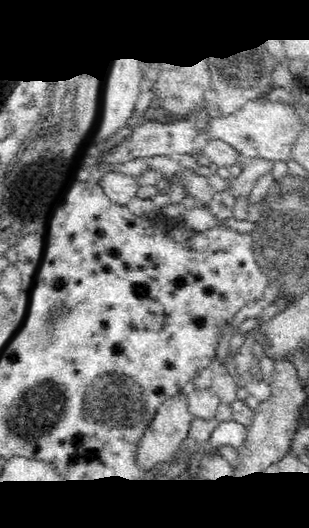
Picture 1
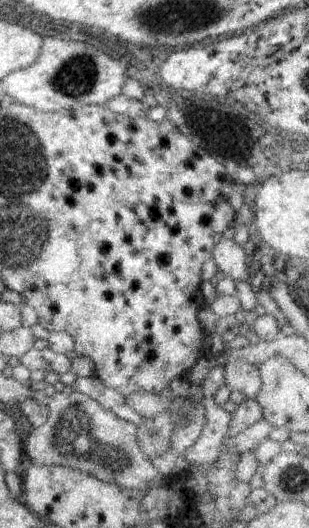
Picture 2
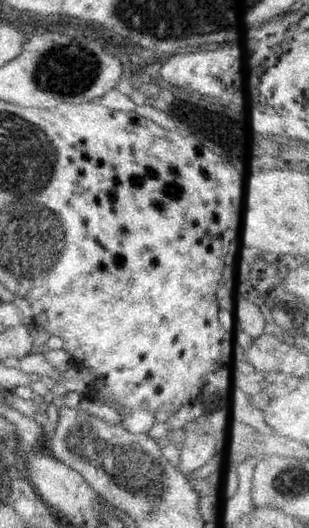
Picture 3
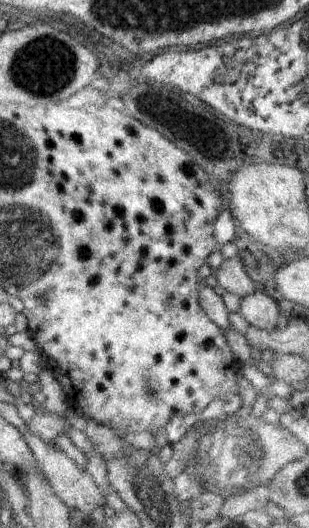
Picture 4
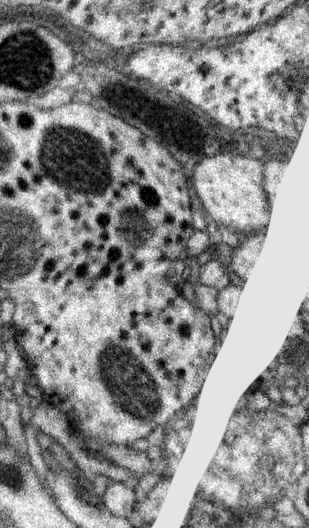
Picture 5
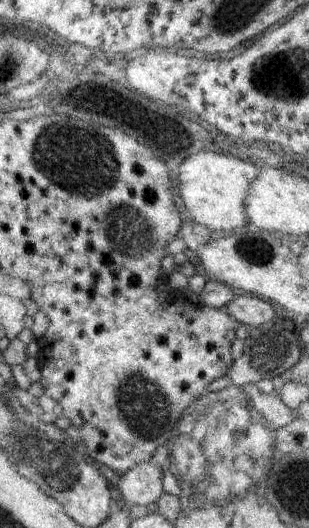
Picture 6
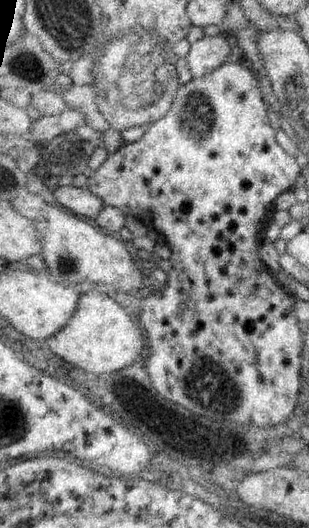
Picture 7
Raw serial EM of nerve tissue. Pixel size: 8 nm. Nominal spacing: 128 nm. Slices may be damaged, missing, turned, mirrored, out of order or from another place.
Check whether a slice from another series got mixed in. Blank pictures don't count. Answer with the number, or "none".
none

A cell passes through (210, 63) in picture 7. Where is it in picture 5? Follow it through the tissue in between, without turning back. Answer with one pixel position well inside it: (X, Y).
(120, 499)

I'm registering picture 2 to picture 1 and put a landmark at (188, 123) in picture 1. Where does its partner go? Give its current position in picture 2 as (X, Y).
(290, 310)

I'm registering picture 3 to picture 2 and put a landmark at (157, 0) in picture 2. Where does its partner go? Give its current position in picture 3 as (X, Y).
(168, 1)

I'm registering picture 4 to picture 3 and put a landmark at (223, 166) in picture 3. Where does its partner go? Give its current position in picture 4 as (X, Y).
(204, 164)

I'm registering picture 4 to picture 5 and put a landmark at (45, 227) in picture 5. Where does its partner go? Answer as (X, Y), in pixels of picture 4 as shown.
(53, 230)

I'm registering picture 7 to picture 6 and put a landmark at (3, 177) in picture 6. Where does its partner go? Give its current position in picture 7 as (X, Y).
(284, 381)

